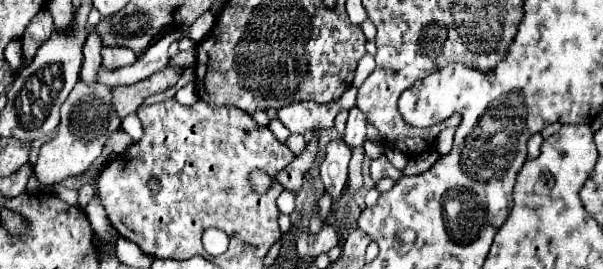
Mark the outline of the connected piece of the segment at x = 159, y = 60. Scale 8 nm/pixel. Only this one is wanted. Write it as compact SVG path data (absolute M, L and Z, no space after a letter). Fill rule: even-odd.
M164 35L154 45L150 45L144 51L144 55L136 59L134 65L124 67L124 69L116 69L116 71L108 71L108 69L100 67L98 81L108 85L108 87L118 87L118 85L126 85L126 83L128 85L138 83L138 81L150 77L152 73L166 69L168 61L170 61L168 47L170 47L170 39L168 39L168 35Z

